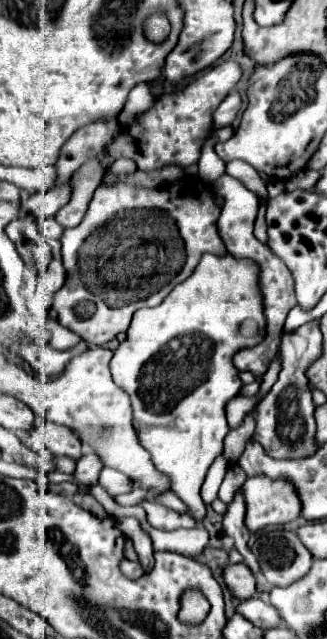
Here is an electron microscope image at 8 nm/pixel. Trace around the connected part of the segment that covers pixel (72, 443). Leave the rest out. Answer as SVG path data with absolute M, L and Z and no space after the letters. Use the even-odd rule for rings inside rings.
M38 421L34 425L36 429L26 431L24 443L30 449L46 447L52 455L66 455L72 459L78 459L82 455L80 439L72 433L72 429L64 425L56 425L52 421Z

